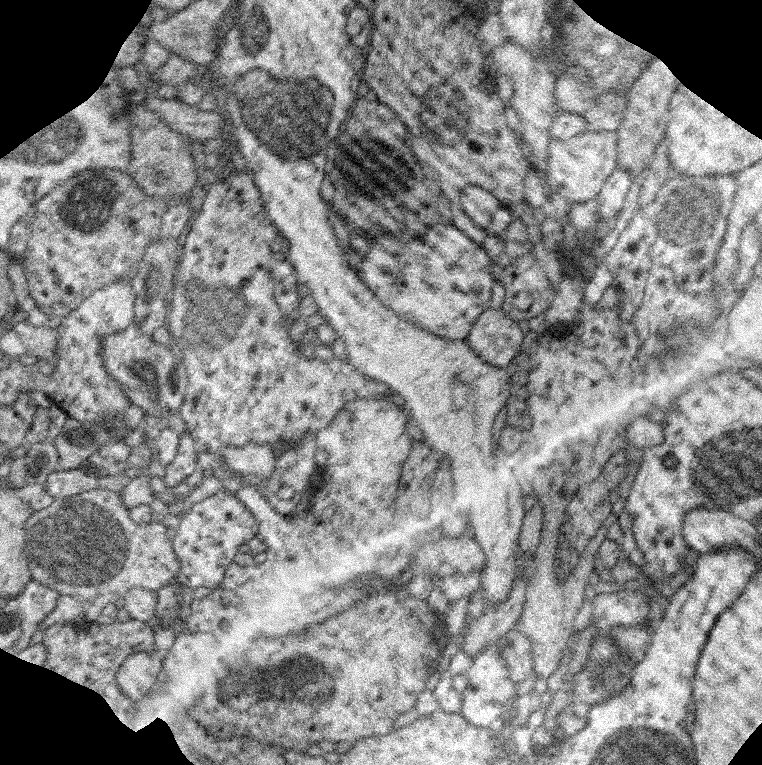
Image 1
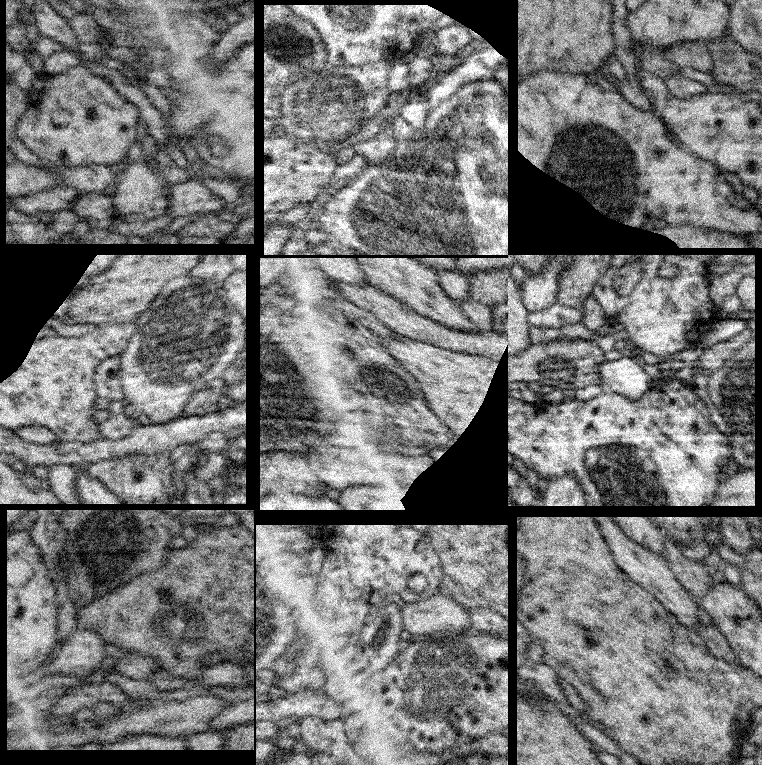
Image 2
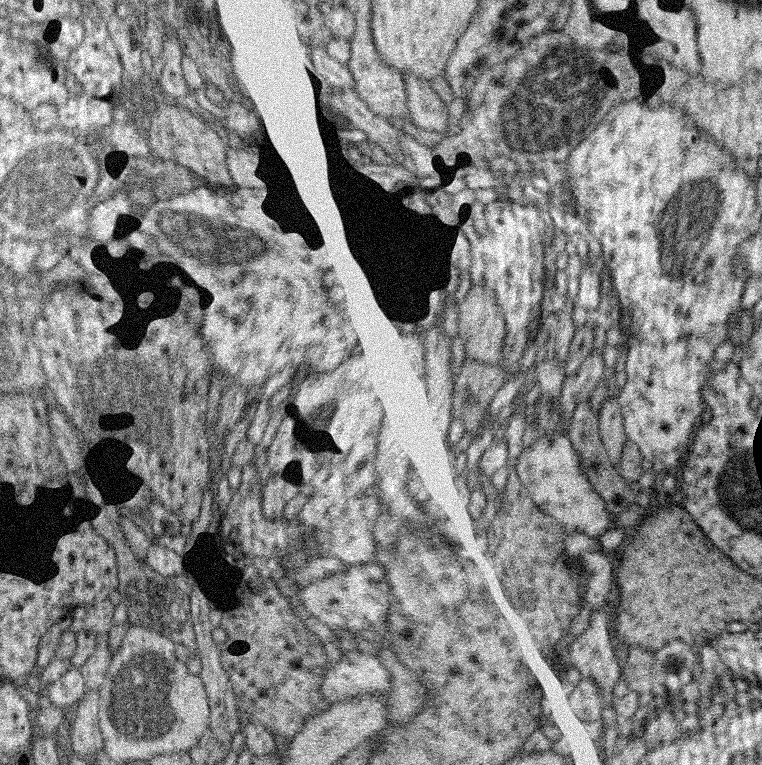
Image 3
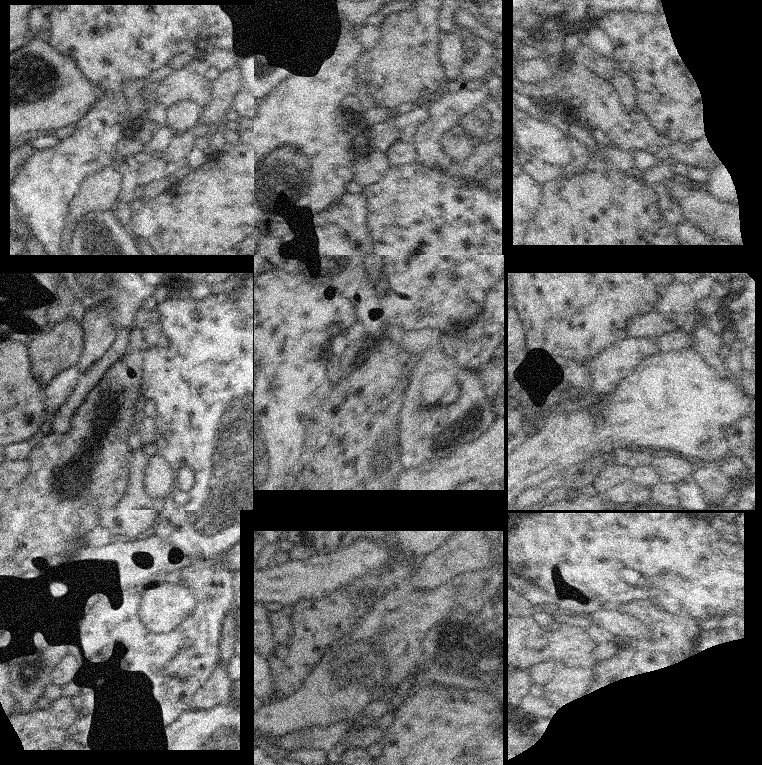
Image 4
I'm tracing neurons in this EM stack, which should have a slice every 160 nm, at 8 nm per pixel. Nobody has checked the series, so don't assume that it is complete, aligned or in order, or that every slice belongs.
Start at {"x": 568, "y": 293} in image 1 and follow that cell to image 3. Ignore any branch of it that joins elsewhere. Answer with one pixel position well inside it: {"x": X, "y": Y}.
{"x": 535, "y": 107}

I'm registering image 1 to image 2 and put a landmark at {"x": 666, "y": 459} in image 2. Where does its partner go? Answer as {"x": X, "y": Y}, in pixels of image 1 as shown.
{"x": 715, "y": 428}

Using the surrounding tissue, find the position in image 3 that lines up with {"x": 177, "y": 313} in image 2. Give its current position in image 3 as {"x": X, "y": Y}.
{"x": 134, "y": 713}

